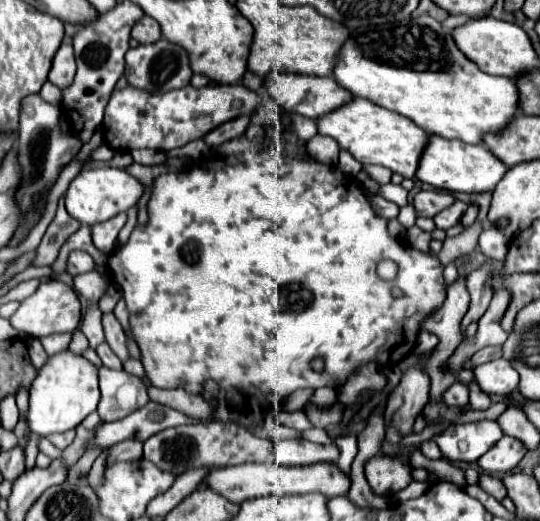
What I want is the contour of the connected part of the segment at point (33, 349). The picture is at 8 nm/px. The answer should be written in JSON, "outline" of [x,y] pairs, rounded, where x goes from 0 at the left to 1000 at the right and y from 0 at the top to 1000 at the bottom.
{"outline":[[[65,649],[65,653],[57,653],[57,664],[54,664],[54,683],[57,683],[57,691],[61,691],[61,699],[65,699],[65,706],[72,706],[83,691],[87,691],[87,679],[83,679],[83,672],[80,672],[80,664],[76,664],[76,656]]]}

